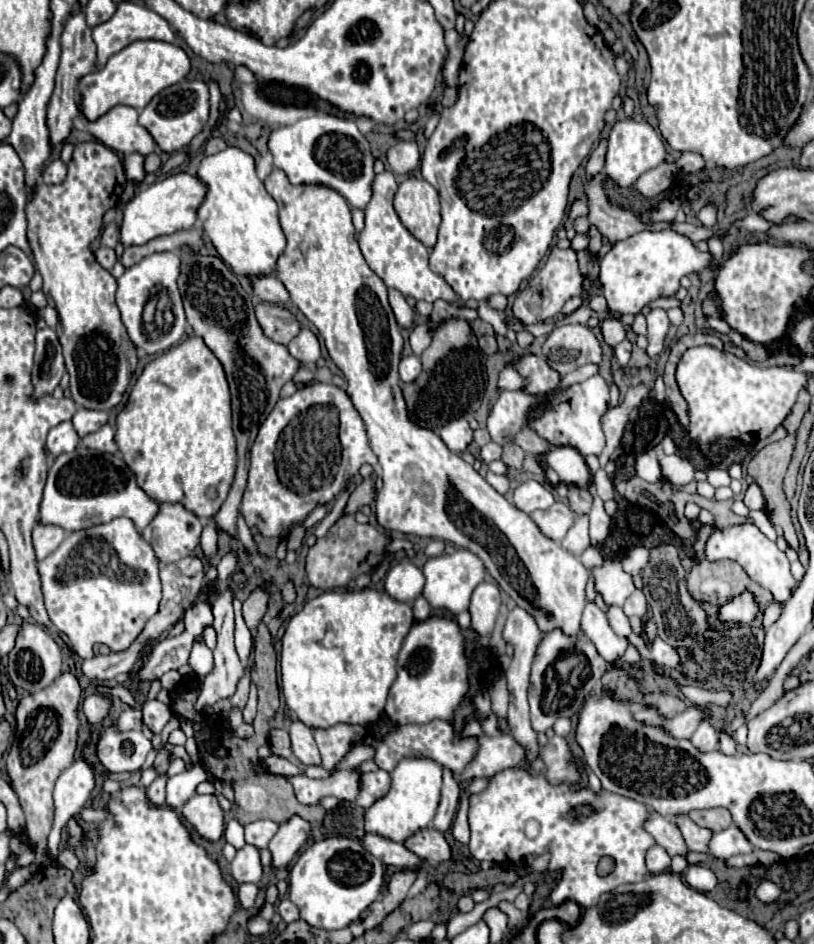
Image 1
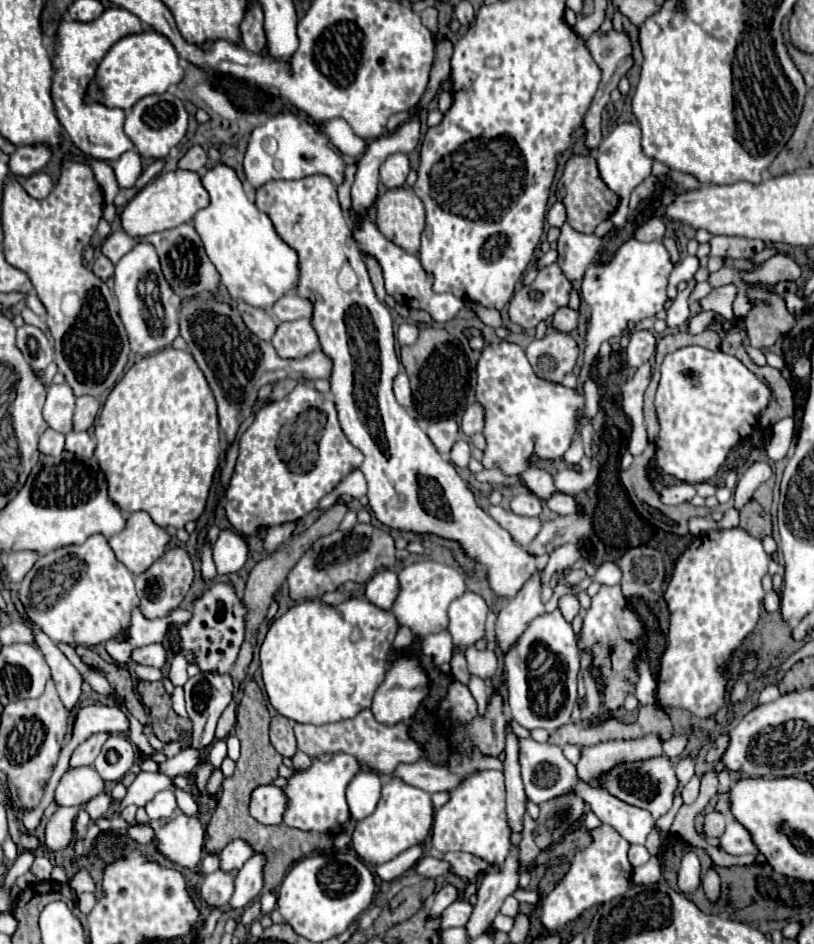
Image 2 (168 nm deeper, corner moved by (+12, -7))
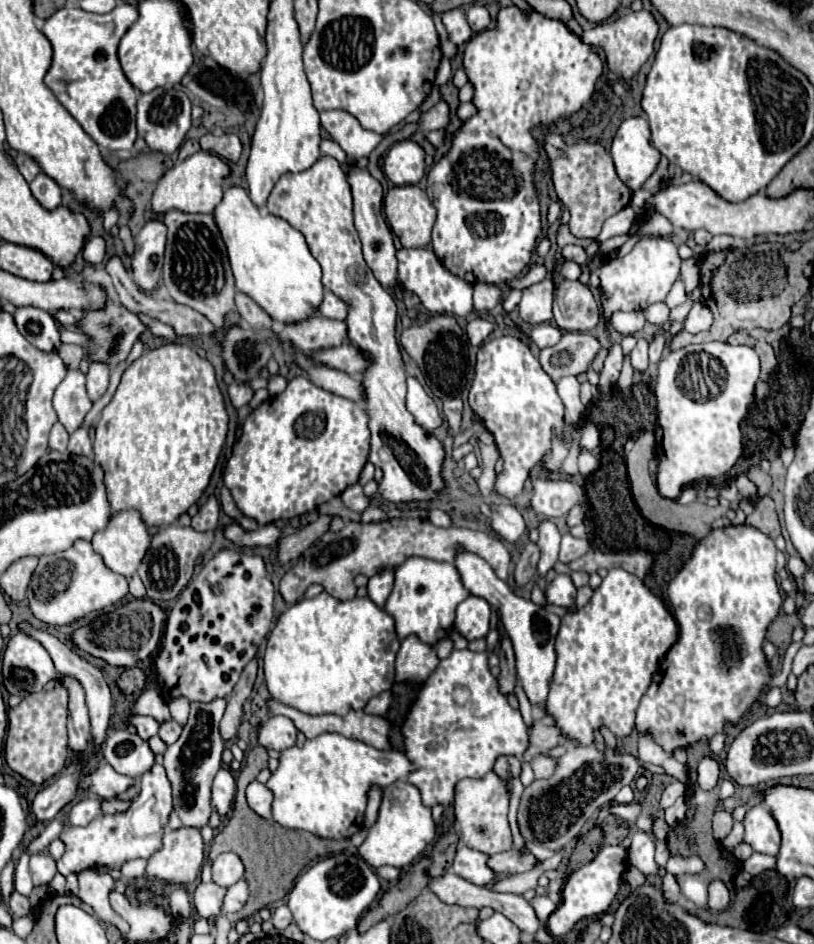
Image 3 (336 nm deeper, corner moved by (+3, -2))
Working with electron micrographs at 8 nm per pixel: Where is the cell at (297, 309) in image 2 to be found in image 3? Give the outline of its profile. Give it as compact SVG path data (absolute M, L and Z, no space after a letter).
M325 291L325 299L323 299L323 305L319 307L319 313L321 313L323 317L343 321L343 319L347 317L347 313L349 313L349 305L347 305L347 301L343 301L341 297L337 297L335 293Z

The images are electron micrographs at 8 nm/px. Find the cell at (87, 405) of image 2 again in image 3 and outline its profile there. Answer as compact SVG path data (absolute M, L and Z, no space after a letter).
M91 361L87 371L87 393L91 401L97 401L109 385L109 363Z

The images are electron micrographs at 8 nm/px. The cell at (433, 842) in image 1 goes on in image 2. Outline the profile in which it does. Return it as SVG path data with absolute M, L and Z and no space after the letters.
M446 852L442 854L442 860L450 864L450 874L456 874L462 878L476 878L480 870L492 870L490 864L464 852Z

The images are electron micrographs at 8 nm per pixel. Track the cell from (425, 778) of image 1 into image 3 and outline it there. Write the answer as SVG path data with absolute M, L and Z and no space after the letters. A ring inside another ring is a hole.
M399 781L387 789L383 789L383 799L379 807L379 817L377 823L369 829L367 839L359 847L359 855L371 865L371 867L381 867L381 865L391 865L391 867L407 867L411 861L435 839L435 821L431 817L431 809L427 809L421 803L419 789L413 785L407 785L407 781ZM395 787L401 787L399 793L393 793Z

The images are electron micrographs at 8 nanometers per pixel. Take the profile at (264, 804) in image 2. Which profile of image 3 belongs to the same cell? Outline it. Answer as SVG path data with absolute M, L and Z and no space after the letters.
M251 781L249 785L247 785L247 803L249 803L249 807L257 813L257 815L261 815L261 817L265 817L265 819L269 819L271 817L271 791L263 785L263 783L259 783L259 781Z

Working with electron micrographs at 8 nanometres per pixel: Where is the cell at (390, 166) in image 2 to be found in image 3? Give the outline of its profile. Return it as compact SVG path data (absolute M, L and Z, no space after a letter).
M409 139L395 143L385 155L383 173L395 185L417 185L425 175L425 151Z

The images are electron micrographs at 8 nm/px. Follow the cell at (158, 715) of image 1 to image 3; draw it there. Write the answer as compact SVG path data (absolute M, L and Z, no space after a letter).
M129 717L127 719L127 723L133 723L135 725L135 729L137 729L137 733L139 733L139 737L141 739L149 739L149 737L153 737L153 735L157 735L157 731L159 731L159 723L153 719L153 717Z

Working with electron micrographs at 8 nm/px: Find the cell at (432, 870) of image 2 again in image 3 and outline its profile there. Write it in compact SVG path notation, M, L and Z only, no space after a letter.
M459 845L455 855L455 873L475 885L491 885L495 873L489 869L487 859L489 855L467 845Z

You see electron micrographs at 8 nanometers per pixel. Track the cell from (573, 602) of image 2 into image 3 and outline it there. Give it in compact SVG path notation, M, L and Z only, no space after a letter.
M557 573L555 579L551 583L547 583L543 595L545 595L547 603L559 605L559 607L569 607L575 603L575 593L577 593L577 587L573 585L571 577Z

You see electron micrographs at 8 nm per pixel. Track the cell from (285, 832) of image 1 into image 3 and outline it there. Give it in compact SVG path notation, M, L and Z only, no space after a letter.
M241 879L237 881L235 885L231 885L225 893L225 899L223 899L223 907L221 911L227 915L227 913L235 913L239 911L247 901L247 881Z

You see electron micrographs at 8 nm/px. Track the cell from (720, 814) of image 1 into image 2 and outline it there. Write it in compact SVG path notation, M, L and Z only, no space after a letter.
M714 810L704 816L704 836L706 838L720 838L724 828L726 828L726 816L722 812Z

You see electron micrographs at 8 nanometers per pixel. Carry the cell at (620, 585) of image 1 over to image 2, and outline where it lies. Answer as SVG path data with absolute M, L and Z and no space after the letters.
M602 586L600 592L592 598L592 606L584 616L582 638L578 640L580 648L588 648L594 654L594 674L596 680L604 686L606 706L616 710L624 704L624 696L634 692L638 674L636 674L636 656L638 648L644 642L644 624L628 606L628 600L622 596L620 586Z

